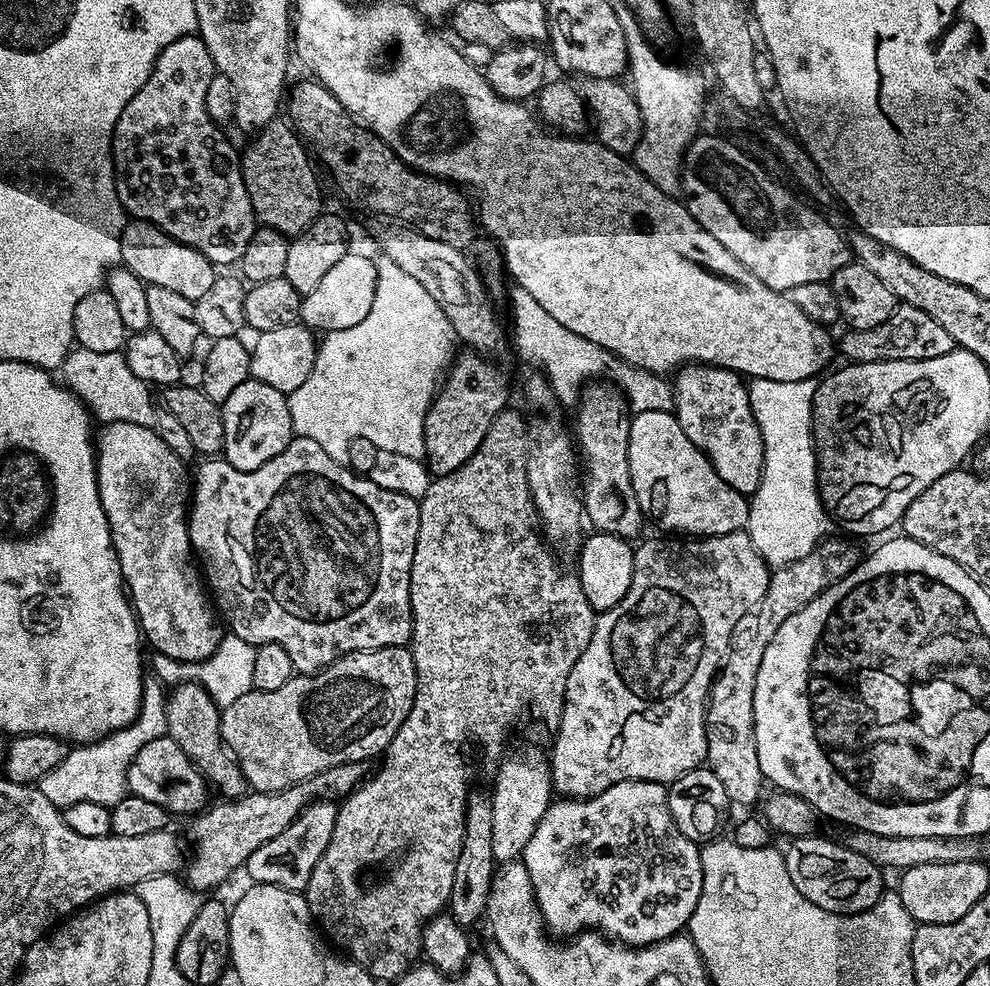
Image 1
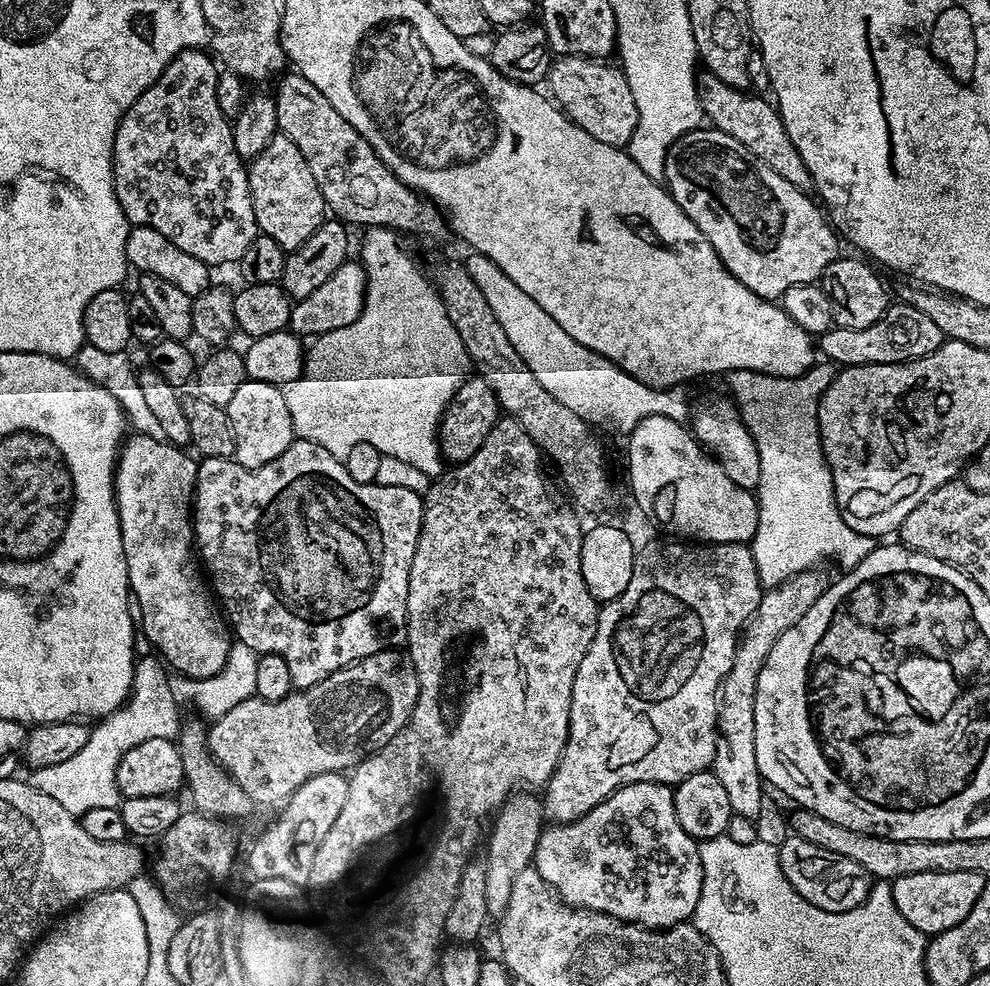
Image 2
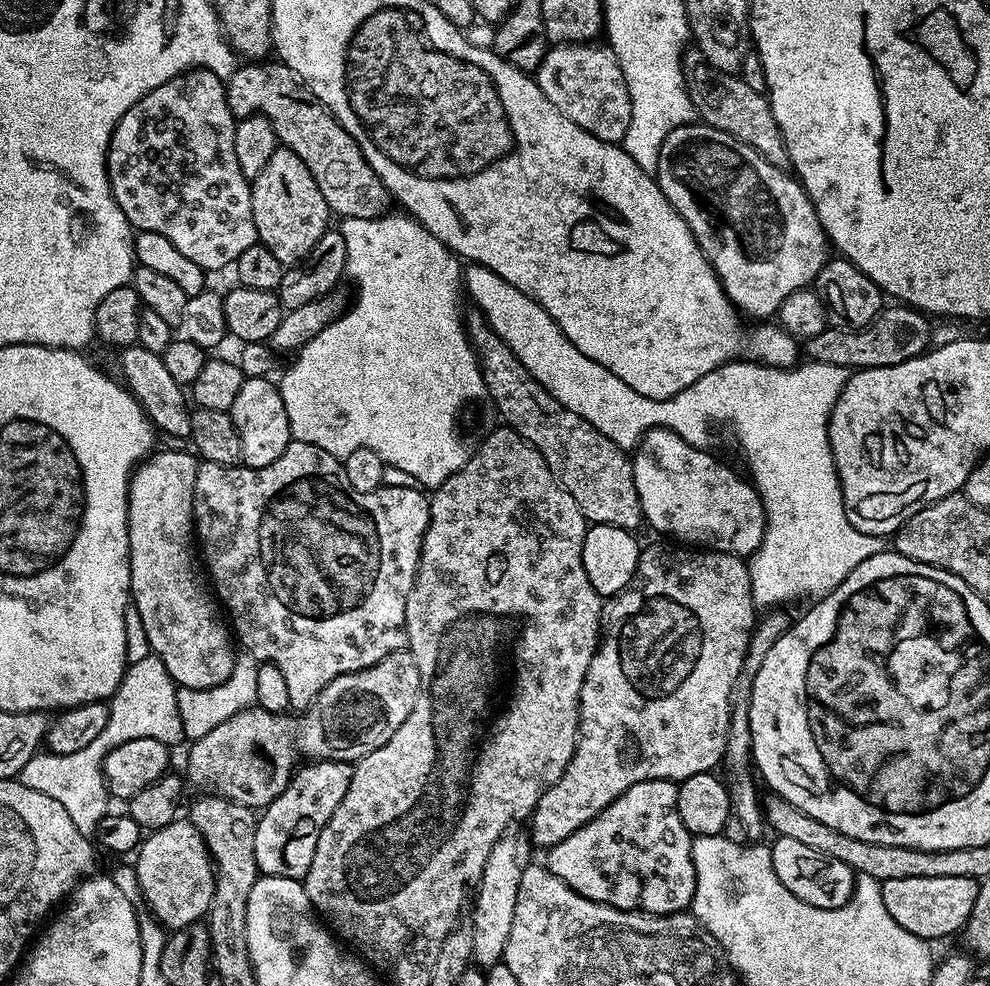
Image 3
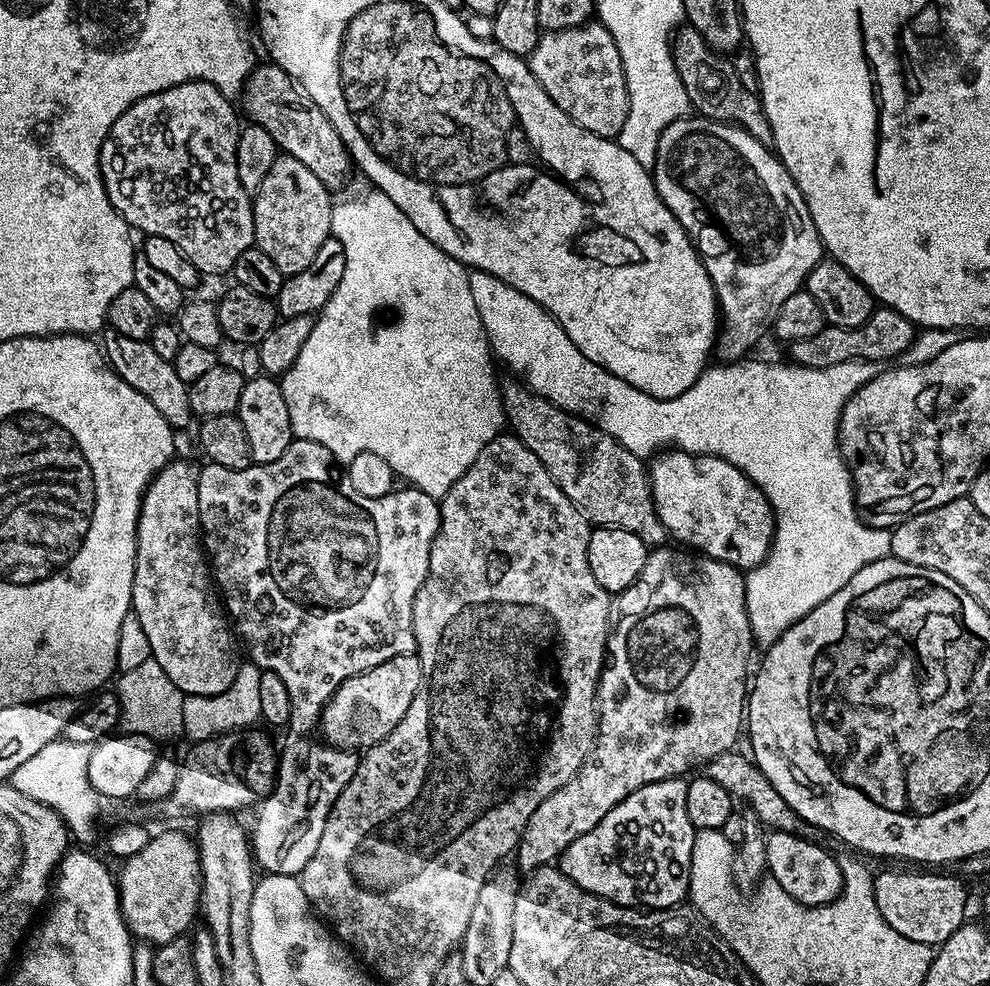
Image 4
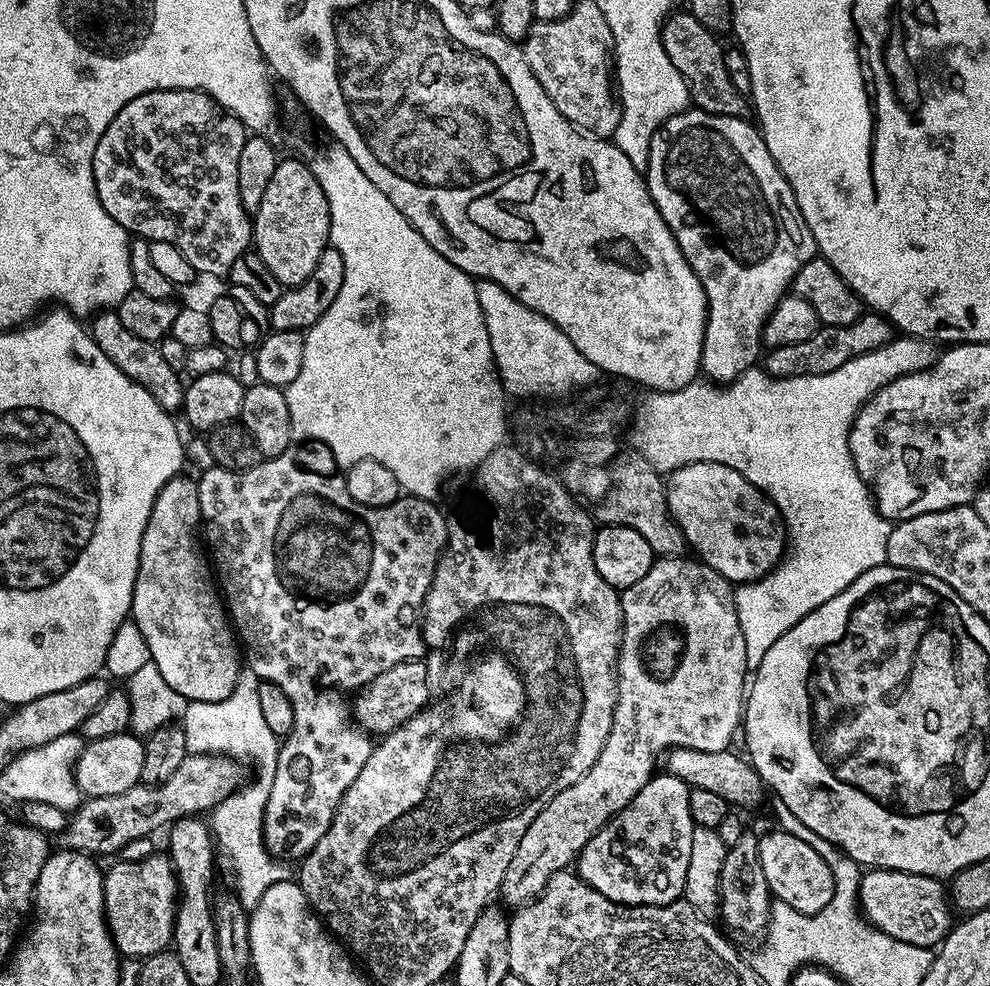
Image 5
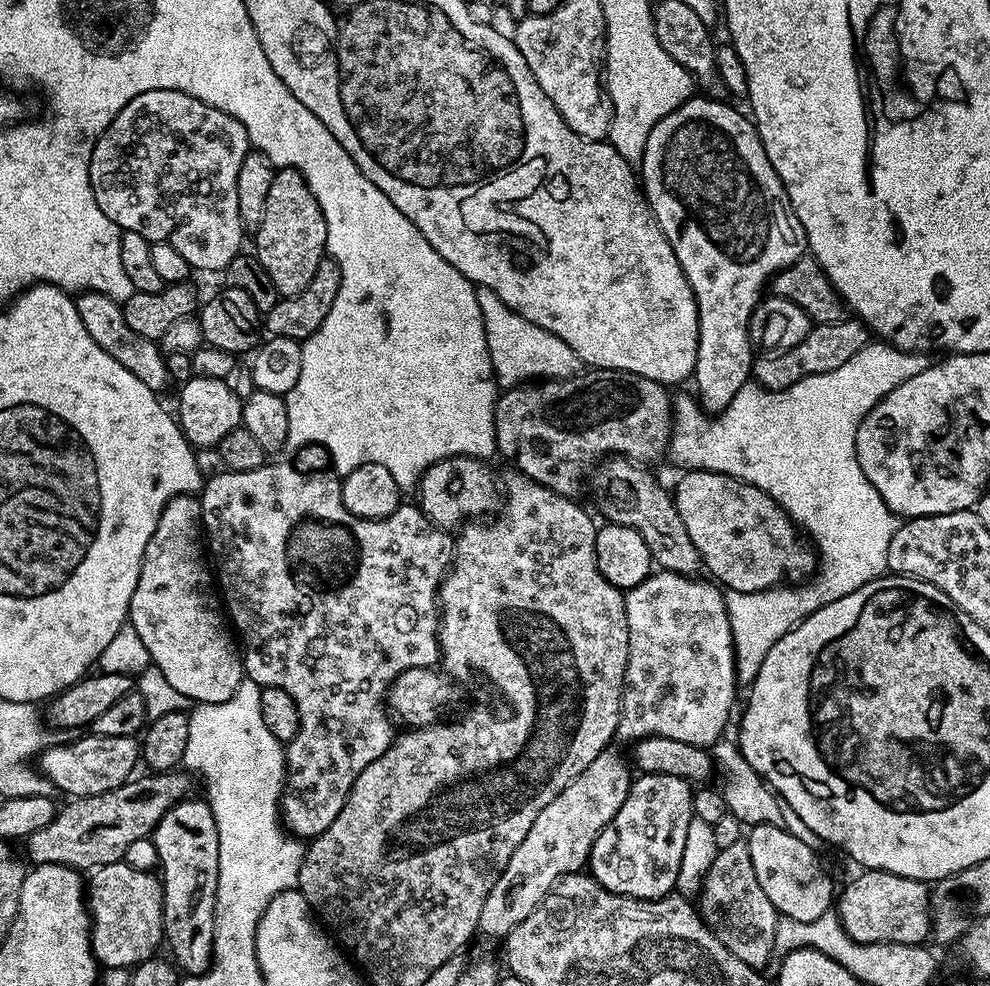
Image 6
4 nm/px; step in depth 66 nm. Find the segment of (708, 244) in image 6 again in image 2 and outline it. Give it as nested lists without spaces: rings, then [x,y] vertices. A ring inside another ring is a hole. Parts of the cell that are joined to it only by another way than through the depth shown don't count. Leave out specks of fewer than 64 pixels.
[[[701,126],[690,130],[686,134],[682,134],[682,138],[678,138],[669,146],[668,153],[666,154],[663,183],[674,198],[674,202],[678,202],[678,206],[682,206],[682,210],[688,215],[690,222],[694,222],[694,226],[698,226],[698,230],[702,230],[702,234],[706,234],[710,246],[714,246],[718,258],[726,266],[726,270],[730,270],[730,274],[734,278],[738,278],[738,282],[742,282],[742,286],[746,286],[754,294],[761,296],[763,300],[776,302],[779,301],[786,290],[790,290],[790,286],[817,283],[820,275],[826,270],[826,266],[830,266],[830,262],[834,262],[841,255],[841,241],[838,239],[838,233],[832,227],[827,215],[822,211],[821,205],[811,195],[803,193],[802,190],[795,189],[789,182],[786,182],[766,162],[760,161],[746,146],[736,141],[734,137],[724,134],[722,130],[716,127]]]

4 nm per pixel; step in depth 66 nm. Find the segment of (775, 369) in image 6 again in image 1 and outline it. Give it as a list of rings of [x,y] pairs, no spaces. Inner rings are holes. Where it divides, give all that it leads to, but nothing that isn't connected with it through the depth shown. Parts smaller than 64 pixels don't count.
[[[900,304],[892,311],[890,318],[886,318],[886,322],[870,326],[870,330],[854,328],[845,333],[838,340],[838,352],[845,356],[845,361],[854,364],[942,358],[942,354],[950,354],[958,347],[954,338],[950,338],[950,333],[938,322],[934,322],[926,310],[918,310],[909,304]]]

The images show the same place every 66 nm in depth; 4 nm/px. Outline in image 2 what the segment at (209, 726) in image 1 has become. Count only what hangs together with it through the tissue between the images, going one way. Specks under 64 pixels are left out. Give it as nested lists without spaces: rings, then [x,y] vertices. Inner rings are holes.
[[[185,719],[180,726],[180,735],[178,737],[178,747],[182,766],[184,767],[184,782],[186,792],[192,795],[191,807],[197,812],[205,812],[208,816],[214,816],[229,822],[237,822],[248,811],[254,808],[250,794],[230,778],[230,774],[222,765],[216,763],[212,756],[212,751],[208,748],[208,734],[206,724],[203,719],[196,720]]]

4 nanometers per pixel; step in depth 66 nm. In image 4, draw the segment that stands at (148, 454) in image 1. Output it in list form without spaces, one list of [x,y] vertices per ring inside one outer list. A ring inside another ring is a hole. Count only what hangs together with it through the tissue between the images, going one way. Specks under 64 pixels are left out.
[[[173,459],[148,483],[144,491],[140,517],[136,527],[136,565],[132,583],[132,606],[134,620],[144,631],[151,659],[166,670],[166,678],[174,682],[185,697],[192,695],[220,695],[234,682],[242,663],[236,657],[238,640],[233,625],[222,607],[221,597],[210,571],[209,561],[202,543],[200,515],[198,514],[198,478],[200,468],[188,460]]]

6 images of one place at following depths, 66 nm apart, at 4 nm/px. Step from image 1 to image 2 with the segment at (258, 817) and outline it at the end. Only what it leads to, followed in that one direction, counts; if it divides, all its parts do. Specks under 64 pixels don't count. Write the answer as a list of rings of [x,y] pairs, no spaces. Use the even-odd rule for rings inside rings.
[[[181,811],[178,822],[158,840],[160,853],[156,856],[154,879],[169,901],[184,904],[210,891],[231,874],[236,864],[236,832],[232,828],[235,827],[229,821],[208,816],[205,812]]]

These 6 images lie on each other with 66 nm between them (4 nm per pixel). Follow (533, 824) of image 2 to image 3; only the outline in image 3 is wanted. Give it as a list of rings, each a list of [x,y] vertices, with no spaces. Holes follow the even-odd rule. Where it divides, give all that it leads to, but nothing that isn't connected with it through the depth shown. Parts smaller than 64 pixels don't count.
[[[505,834],[498,838],[498,842],[494,842],[494,850],[490,850],[490,858],[486,858],[486,866],[474,888],[476,906],[470,917],[474,934],[472,959],[484,970],[503,961],[506,942],[510,938],[510,926],[514,923],[514,905],[518,903],[518,886],[522,886],[522,874],[526,874],[528,865],[534,860],[534,848],[529,837],[512,835]]]

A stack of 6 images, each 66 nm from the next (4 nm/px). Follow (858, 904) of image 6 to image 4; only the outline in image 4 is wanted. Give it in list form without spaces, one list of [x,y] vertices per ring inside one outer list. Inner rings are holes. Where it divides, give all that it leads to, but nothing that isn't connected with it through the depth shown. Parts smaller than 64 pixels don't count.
[[[936,870],[912,871],[916,872],[877,871],[874,876],[874,902],[878,902],[882,918],[886,918],[886,922],[890,922],[902,938],[939,946],[966,922],[964,911],[968,908],[968,892],[964,889],[965,881],[939,876]]]

